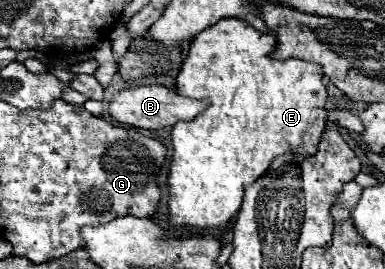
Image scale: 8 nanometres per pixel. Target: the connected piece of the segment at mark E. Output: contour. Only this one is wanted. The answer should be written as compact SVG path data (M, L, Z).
M240 19L218 21L194 37L188 57L176 77L176 93L194 99L208 99L210 105L192 121L180 121L170 129L174 153L168 171L168 225L172 229L184 229L188 225L214 229L226 225L238 213L246 185L252 185L262 177L272 159L286 153L296 153L300 157L316 153L328 117L328 95L322 83L322 69L320 65L300 59L276 61L266 55L260 57L260 49L274 49L274 45L276 39L272 35L258 33Z

